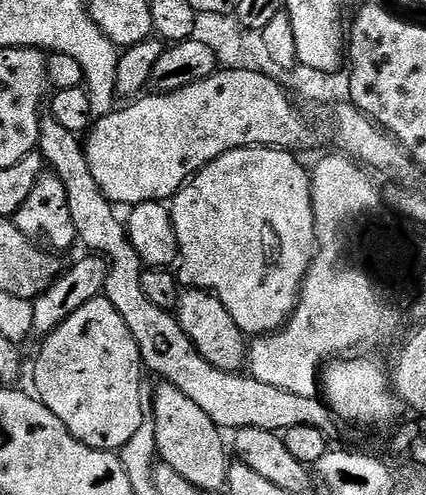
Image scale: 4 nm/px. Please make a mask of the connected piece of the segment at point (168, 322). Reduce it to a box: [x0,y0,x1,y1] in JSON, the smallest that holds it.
[37,113,337,437]

